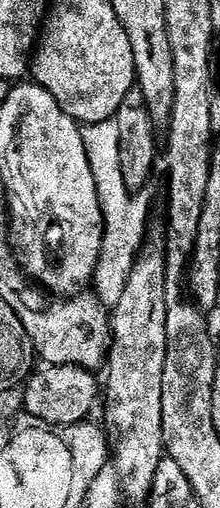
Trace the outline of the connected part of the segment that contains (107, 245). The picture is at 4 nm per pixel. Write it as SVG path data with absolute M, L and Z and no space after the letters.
M113 120L92 122L81 127L84 148L88 152L88 164L96 180L96 192L102 209L102 251L96 275L98 299L112 308L124 296L128 276L134 267L134 260L148 234L146 226L146 202L142 196L135 196L124 184L124 172L120 172L120 132L116 132Z

